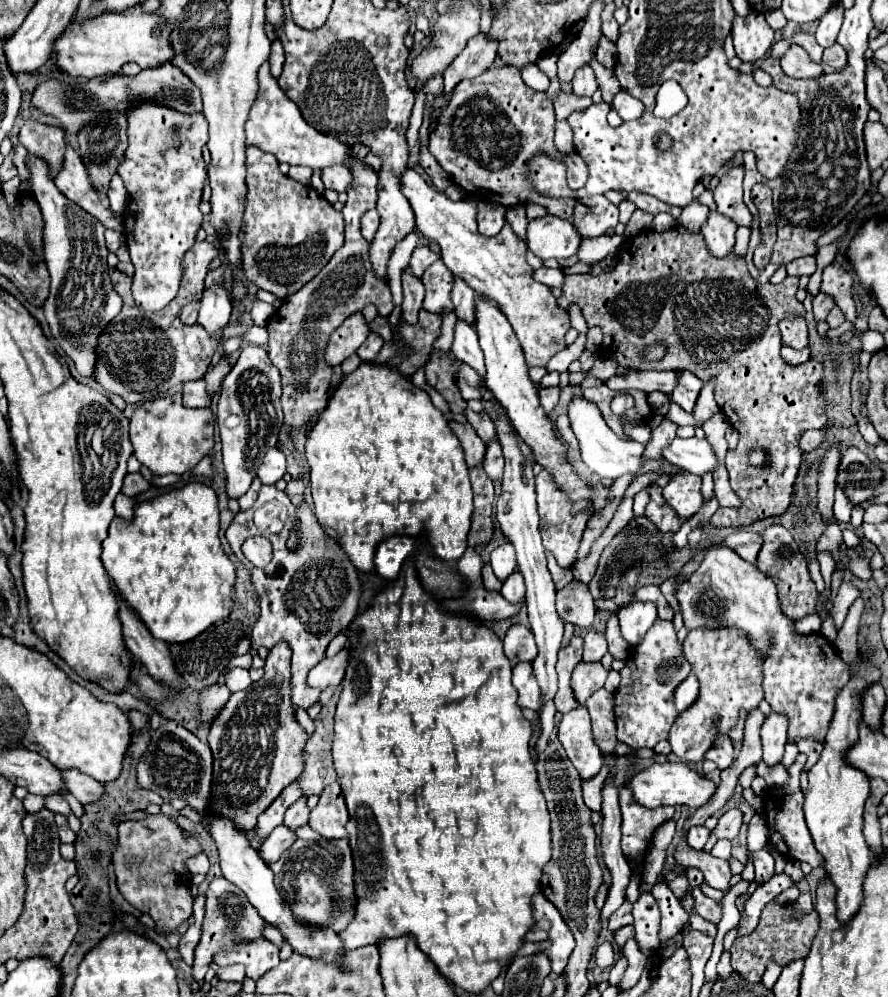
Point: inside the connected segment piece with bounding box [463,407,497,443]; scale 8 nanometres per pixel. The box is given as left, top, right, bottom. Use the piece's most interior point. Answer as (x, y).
(483, 425)

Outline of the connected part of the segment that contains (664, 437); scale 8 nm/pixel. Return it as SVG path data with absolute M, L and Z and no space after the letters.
M663 417L661 425L653 429L653 439L651 439L651 443L647 445L645 455L651 457L651 459L659 459L659 457L661 457L661 451L673 441L675 431L677 431L677 425L675 425L671 419Z

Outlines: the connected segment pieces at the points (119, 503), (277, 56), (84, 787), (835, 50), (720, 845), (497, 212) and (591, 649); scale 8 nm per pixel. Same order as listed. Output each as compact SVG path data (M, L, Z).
M121 493L115 497L115 503L113 503L117 517L121 517L121 519L125 519L125 521L131 521L131 519L133 519L133 509L135 509L135 505L137 505L137 499L125 497L125 495L121 495Z
M275 39L275 43L271 45L269 65L270 72L276 79L278 79L281 75L281 69L283 69L283 61L285 61L285 55L283 55L283 47L281 47L279 39Z
M63 771L63 777L65 777L65 785L67 789L73 793L73 797L87 805L87 803L93 803L93 801L99 801L99 797L103 797L103 783L95 781L93 777L87 777L83 773L75 773L75 771Z
M835 43L829 49L825 49L823 51L823 63L833 67L833 69L843 69L843 65L847 65L847 53L845 53L845 49L839 43Z
M719 840L714 845L714 847L711 851L711 854L715 857L728 861L730 859L730 857L732 856L731 850L732 850L732 846L731 846L730 841Z
M481 201L477 205L477 227L485 237L495 237L505 225L505 207L489 201Z
M589 631L585 635L585 653L583 661L599 661L607 653L607 639L599 631Z

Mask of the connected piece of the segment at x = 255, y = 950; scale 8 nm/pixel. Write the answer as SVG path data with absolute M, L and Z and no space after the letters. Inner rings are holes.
M259 937L255 941L235 943L235 947L231 951L215 953L213 961L217 965L241 963L241 965L245 965L247 977L257 981L259 977L263 977L263 973L267 973L279 965L279 947L273 945L271 941L267 941L265 937Z

